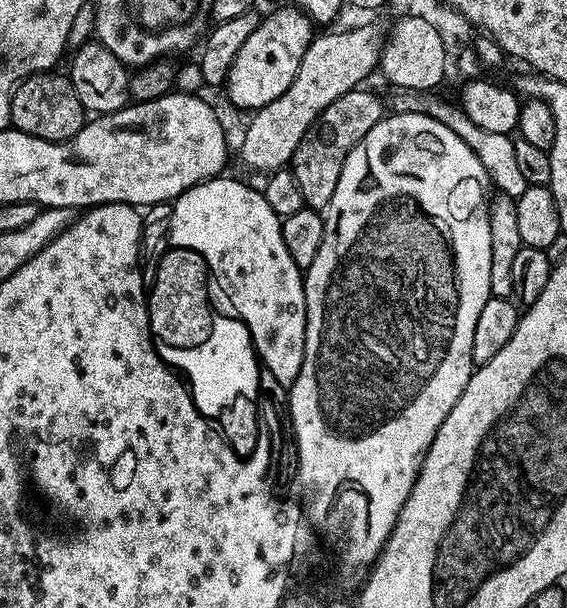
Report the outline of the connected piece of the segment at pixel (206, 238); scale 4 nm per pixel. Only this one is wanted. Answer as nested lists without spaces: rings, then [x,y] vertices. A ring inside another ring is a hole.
[[[224,178],[195,183],[175,199],[164,235],[152,243],[153,256],[163,255],[169,247],[197,251],[206,261],[215,290],[217,287],[224,294],[235,318],[248,327],[259,362],[288,389],[298,377],[302,342],[306,339],[302,269],[294,265],[294,257],[282,241],[282,220],[266,205],[263,190],[255,191],[236,179]]]

